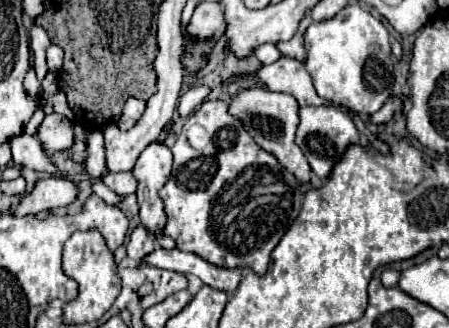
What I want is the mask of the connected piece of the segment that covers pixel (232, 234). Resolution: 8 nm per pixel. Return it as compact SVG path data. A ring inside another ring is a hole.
M221 100L203 102L187 118L177 142L171 146L171 152L173 170L169 180L159 190L167 212L165 234L177 242L179 250L199 254L215 266L247 266L253 268L257 274L265 274L273 248L279 244L301 210L303 186L299 184L299 180L291 172L287 172L273 154L261 150L253 142L253 138L241 128L241 122L227 114L227 102Z

